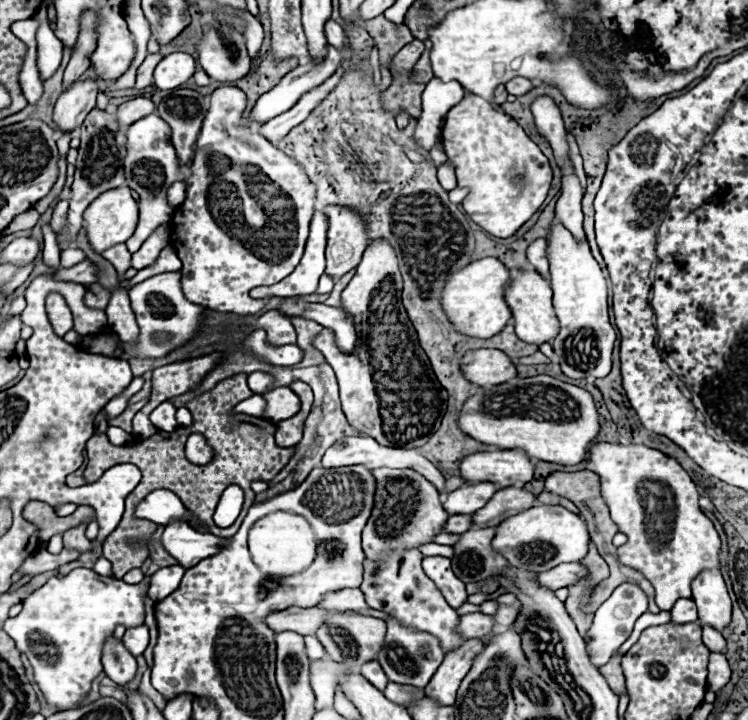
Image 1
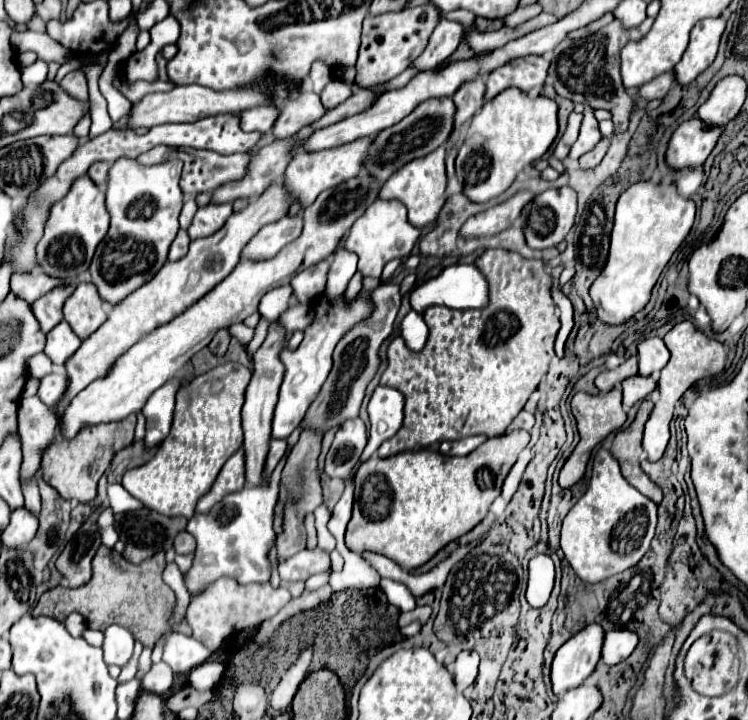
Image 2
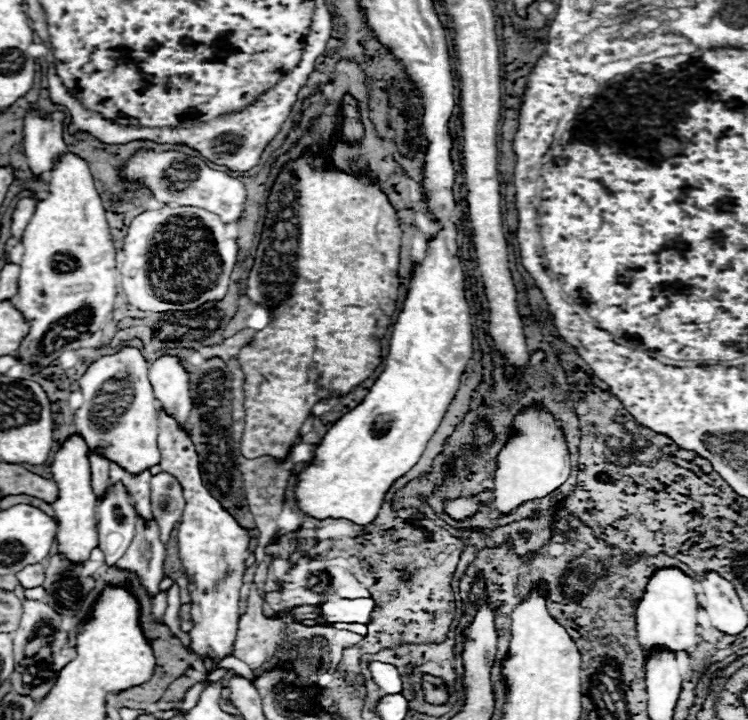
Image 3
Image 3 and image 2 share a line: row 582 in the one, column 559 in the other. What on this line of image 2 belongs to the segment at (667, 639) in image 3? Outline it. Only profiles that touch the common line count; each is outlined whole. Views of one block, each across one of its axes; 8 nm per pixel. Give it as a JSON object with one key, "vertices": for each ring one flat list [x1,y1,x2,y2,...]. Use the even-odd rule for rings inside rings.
{"vertices":[[590,624,558,648,550,668,552,692,556,696,580,686,594,672,600,660,602,642,604,642,602,626]]}

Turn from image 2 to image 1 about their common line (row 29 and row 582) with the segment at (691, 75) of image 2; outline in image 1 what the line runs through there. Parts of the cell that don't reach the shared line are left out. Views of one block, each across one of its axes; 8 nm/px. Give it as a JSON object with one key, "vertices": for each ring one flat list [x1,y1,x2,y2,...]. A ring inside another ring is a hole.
{"vertices":[[702,572,692,584,692,600,698,604,702,624,724,630,732,620,732,600,728,596,724,578,716,572]]}

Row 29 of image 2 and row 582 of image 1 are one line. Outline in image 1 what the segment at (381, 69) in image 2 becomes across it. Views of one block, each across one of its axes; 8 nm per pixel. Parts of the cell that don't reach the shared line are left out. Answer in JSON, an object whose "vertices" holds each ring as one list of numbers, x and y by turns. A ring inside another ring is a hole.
{"vertices":[[418,548,406,552,392,552,384,560,370,562,364,560,364,582,360,590,366,596,370,608,392,614,402,626,414,628,416,632,428,632,440,640,444,652,460,648,468,638,456,632,460,616,448,606,438,586,422,570,422,554]]}

